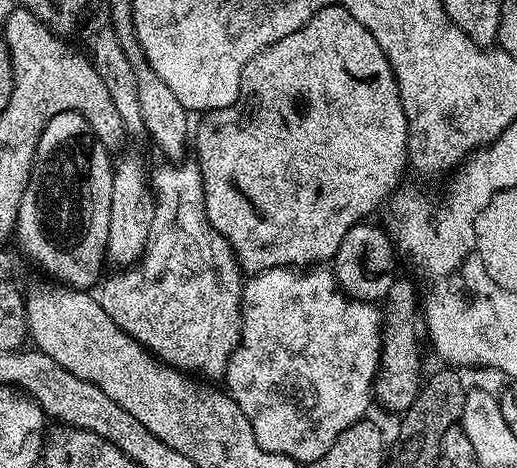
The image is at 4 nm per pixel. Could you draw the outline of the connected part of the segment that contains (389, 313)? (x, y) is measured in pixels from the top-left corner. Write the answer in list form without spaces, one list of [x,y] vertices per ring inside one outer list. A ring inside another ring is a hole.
[[[397,275],[386,295],[383,313],[381,362],[378,375],[374,379],[373,397],[388,410],[405,413],[414,404],[418,392],[424,382],[422,358],[416,338],[416,322],[418,318],[418,297],[412,279]]]

